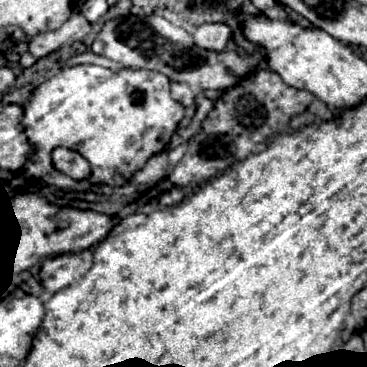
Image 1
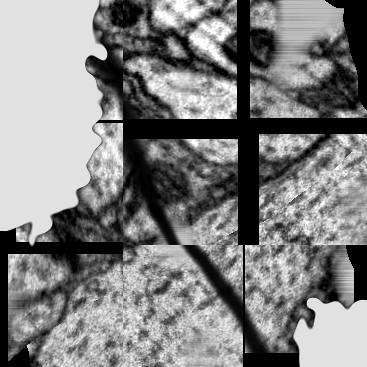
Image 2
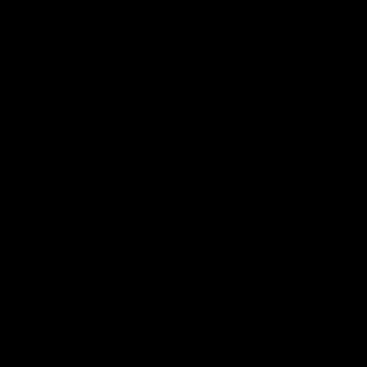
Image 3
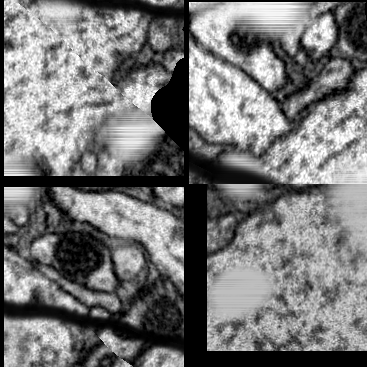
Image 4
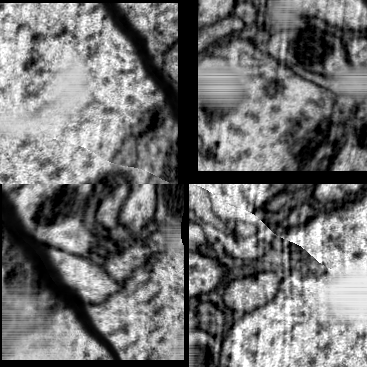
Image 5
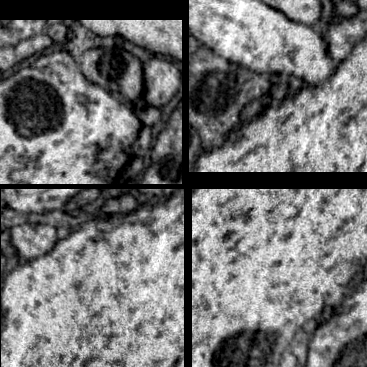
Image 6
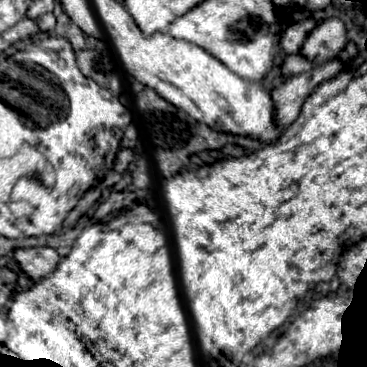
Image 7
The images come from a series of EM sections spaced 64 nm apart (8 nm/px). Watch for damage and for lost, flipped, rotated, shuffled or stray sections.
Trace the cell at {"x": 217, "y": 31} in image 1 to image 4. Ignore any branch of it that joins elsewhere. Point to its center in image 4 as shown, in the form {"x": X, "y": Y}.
{"x": 129, "y": 261}

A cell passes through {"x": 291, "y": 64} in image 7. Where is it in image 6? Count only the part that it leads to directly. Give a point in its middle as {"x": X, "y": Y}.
{"x": 345, "y": 8}

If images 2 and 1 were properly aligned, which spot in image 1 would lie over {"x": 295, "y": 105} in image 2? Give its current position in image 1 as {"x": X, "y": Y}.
{"x": 353, "y": 61}

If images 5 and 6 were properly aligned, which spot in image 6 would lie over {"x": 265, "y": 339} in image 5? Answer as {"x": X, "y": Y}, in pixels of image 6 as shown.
{"x": 40, "y": 294}

